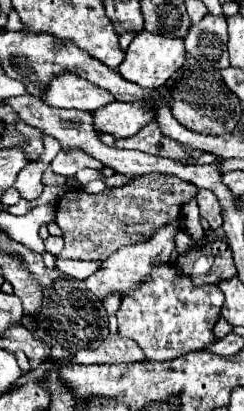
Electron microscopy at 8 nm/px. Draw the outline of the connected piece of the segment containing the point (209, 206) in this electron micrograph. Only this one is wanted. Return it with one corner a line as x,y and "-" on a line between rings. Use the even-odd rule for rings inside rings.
199,189
197,203
199,203
199,209
201,209
201,217
205,217
209,221
211,231
219,229
221,227
221,213
219,213
219,203
217,203
215,195
209,193
207,189

